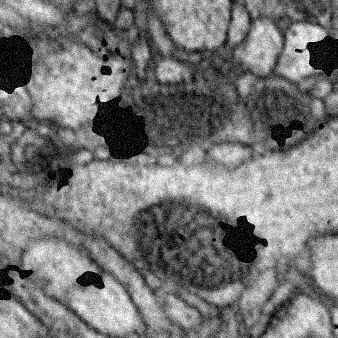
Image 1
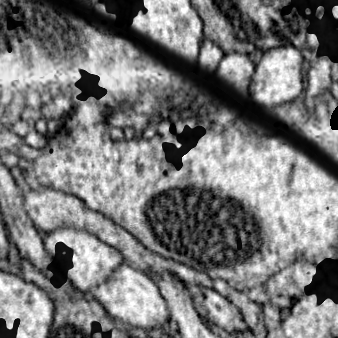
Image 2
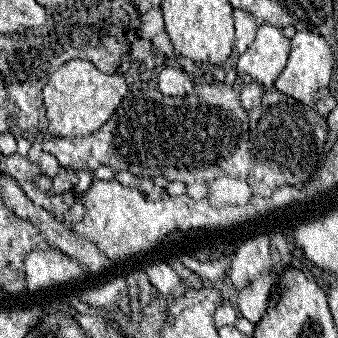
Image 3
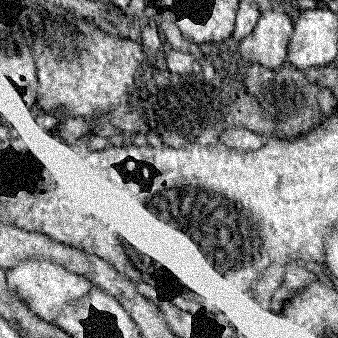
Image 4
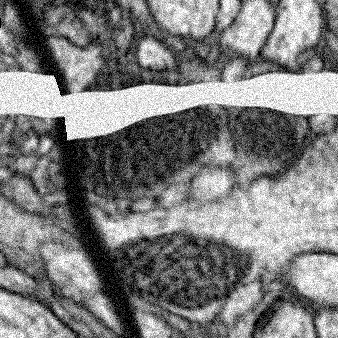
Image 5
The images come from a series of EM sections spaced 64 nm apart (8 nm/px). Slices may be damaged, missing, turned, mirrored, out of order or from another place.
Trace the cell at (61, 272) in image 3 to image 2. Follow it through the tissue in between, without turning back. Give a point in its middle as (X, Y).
(82, 256)

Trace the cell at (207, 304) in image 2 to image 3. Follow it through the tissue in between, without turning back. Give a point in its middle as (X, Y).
(159, 272)

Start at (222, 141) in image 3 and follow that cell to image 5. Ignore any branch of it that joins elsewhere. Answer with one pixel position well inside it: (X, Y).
(124, 146)

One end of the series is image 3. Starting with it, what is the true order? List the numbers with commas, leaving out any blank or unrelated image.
3, 5, 1, 4, 2

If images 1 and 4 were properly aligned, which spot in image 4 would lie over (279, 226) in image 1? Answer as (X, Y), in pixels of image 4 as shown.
(290, 214)

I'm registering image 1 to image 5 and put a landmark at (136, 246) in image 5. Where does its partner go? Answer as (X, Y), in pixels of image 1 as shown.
(163, 208)

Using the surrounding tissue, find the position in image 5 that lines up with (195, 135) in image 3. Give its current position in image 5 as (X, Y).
(171, 133)

